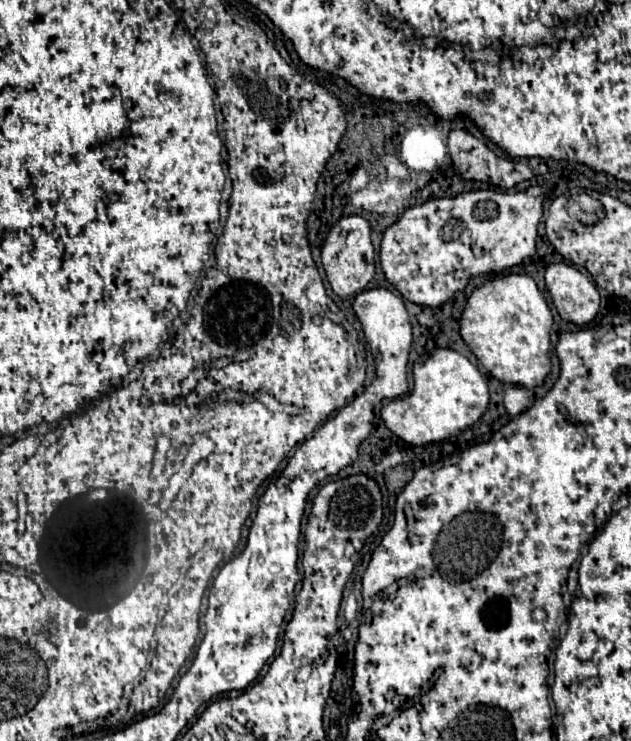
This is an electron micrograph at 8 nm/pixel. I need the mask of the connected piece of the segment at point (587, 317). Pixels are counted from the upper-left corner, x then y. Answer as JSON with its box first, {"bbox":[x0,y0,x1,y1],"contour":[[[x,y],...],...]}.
{"bbox":[545,264,599,324],"contour":[[[571,264],[545,266],[545,284],[559,316],[573,324],[589,324],[599,312],[595,284]]]}

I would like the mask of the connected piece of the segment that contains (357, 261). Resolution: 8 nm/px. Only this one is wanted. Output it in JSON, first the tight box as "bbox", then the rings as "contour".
{"bbox":[321,216,375,298],"contour":[[[349,216],[341,218],[329,232],[323,248],[321,248],[321,262],[327,274],[327,280],[333,288],[333,292],[339,298],[349,298],[359,294],[367,288],[371,278],[375,276],[375,264],[373,264],[373,244],[371,244],[371,228],[365,218],[361,216]]]}

